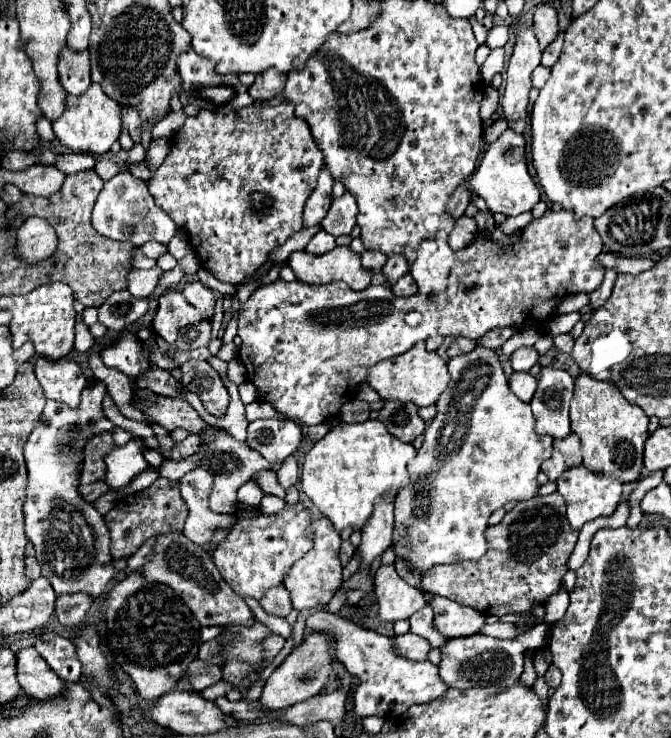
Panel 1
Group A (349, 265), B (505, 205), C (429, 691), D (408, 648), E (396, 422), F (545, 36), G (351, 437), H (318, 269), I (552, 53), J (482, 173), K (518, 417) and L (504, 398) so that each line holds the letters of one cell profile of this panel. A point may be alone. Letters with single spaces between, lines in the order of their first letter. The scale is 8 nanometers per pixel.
A H
B J
C
D
E
F
G
I
K L

